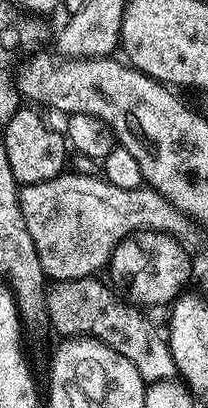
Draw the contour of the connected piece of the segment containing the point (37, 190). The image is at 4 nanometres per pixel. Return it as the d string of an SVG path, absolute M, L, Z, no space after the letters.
M62 172L57 175L56 178L47 180L46 182L30 182L28 184L22 185L20 187L17 196L17 207L23 212L23 224L27 224L27 232L31 236L31 240L35 244L35 248L39 251L39 260L41 261L41 266L45 269L46 275L50 279L63 281L69 280L71 278L87 278L96 275L97 270L101 270L109 262L109 257L113 254L113 249L124 240L125 237L128 239L130 235L138 230L144 230L146 228L152 227L161 217L164 216L165 210L167 211L167 203L160 194L155 193L155 191L148 188L142 188L139 190L128 190L127 188L115 188L115 184L105 181L104 177L97 176L97 178L92 178L89 174L69 174L70 172Z

